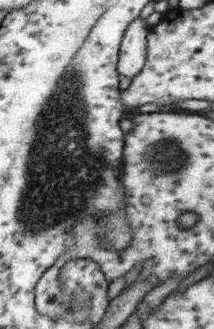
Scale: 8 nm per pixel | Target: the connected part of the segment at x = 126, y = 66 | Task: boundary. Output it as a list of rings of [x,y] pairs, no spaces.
[[[137,16],[126,29],[118,54],[117,70],[121,76],[135,78],[145,66],[148,32],[149,29],[145,28],[145,20],[140,16]]]

